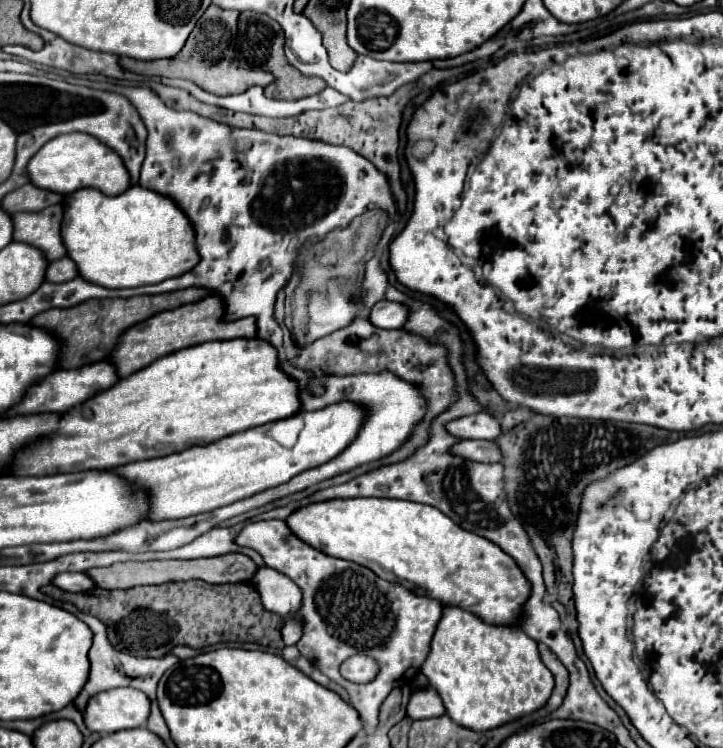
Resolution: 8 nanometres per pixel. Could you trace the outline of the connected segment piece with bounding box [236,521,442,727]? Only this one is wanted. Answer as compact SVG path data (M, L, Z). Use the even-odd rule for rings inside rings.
M258 521L258 523L248 523L240 535L236 537L236 543L240 543L242 547L250 547L254 551L258 551L266 565L288 575L300 589L302 589L302 617L304 617L304 635L302 639L296 643L298 651L308 659L314 661L312 665L316 669L320 669L326 677L330 677L332 681L340 683L348 695L350 695L350 703L356 707L356 711L360 713L360 719L364 721L364 727L378 727L378 709L388 697L388 693L394 687L402 687L404 683L410 683L414 679L414 675L420 671L422 663L426 661L428 653L430 653L430 639L434 635L434 629L438 625L438 621L442 619L442 605L428 599L428 597L418 597L412 591L404 589L402 585L396 583L388 583L380 577L376 577L370 569L356 565L352 561L340 561L336 557L328 557L324 553L320 553L318 549L310 547L308 543L304 543L302 539L298 539L294 533L290 533L288 529L284 529L284 521ZM356 653L366 653L370 657L376 659L380 671L378 675L370 681L370 683L352 683L348 679L344 679L340 675L340 663Z

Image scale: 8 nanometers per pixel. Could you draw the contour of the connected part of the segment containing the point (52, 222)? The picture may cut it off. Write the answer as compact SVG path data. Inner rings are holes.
M52 205L42 211L22 211L14 213L14 241L34 245L44 251L48 261L66 257L66 247L62 243L62 205Z

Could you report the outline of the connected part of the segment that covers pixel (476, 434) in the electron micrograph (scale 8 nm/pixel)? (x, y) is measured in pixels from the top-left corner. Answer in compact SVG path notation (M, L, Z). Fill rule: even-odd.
M476 413L448 423L448 431L460 439L488 439L496 441L502 433L500 421L490 413Z

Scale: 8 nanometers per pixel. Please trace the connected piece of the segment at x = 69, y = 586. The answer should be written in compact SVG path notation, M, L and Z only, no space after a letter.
M60 573L54 579L54 585L64 589L64 591L72 591L72 593L94 589L94 581L88 579L86 573Z

